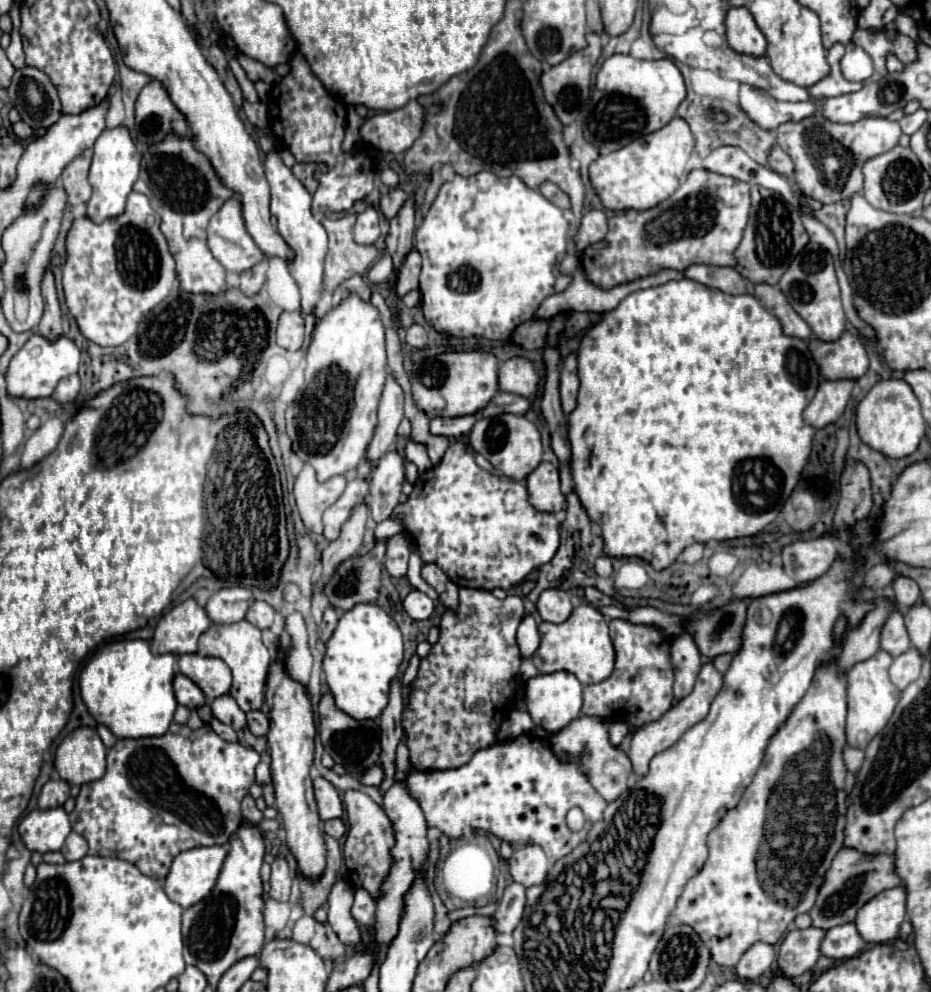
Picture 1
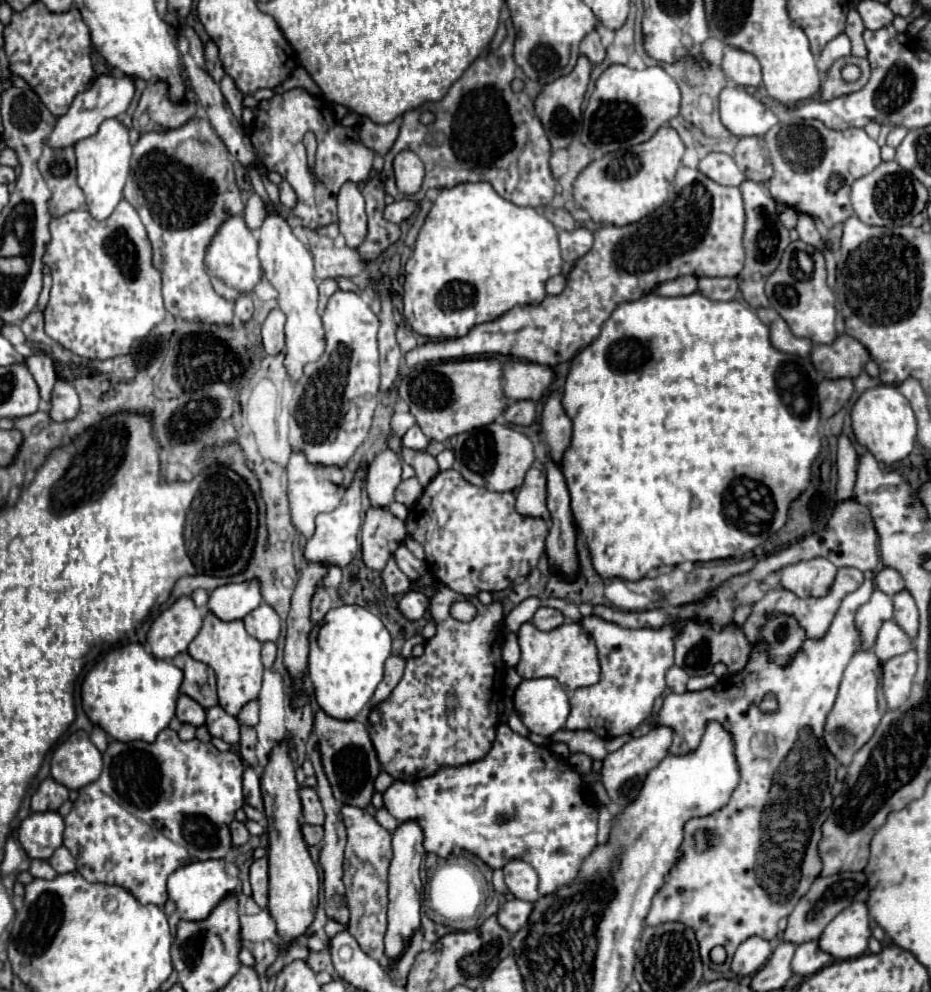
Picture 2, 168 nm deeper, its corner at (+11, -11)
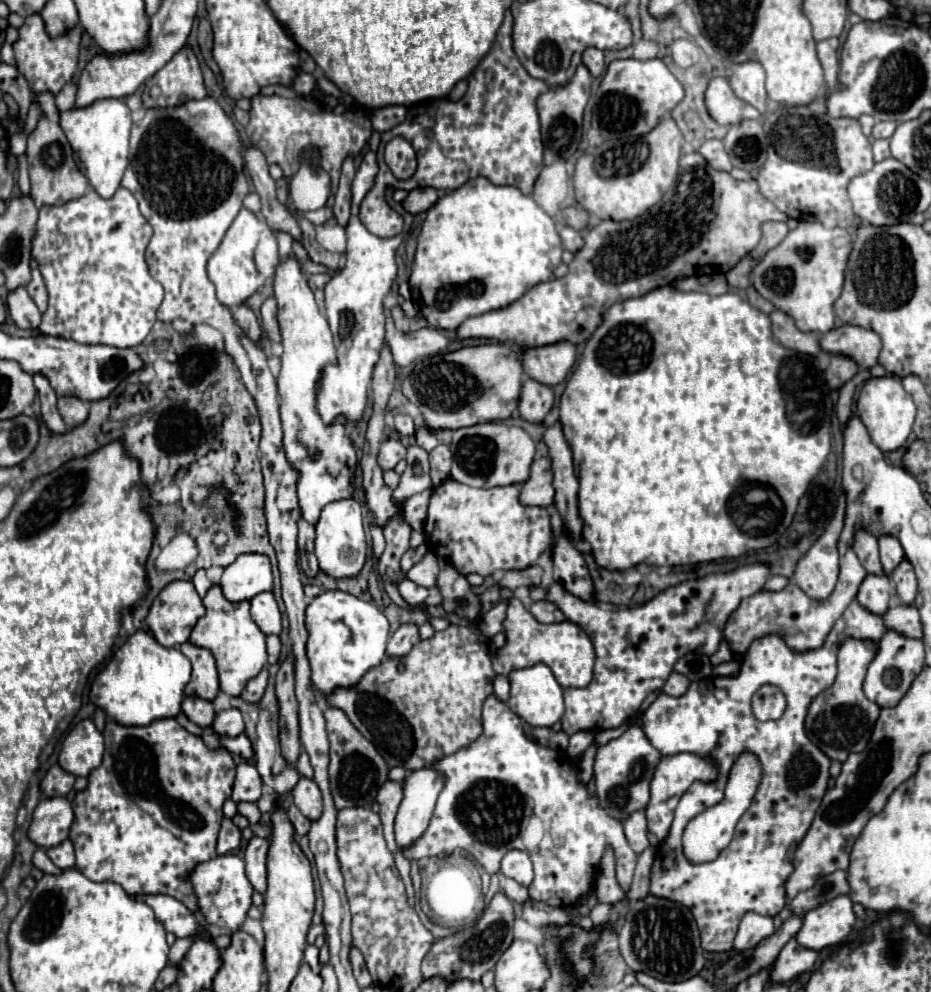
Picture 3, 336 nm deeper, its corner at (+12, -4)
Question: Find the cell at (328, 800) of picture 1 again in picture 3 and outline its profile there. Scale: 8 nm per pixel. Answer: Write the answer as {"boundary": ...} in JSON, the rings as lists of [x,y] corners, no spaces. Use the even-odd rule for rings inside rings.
{"boundary":[[[299,778],[299,782],[295,784],[291,792],[293,792],[293,802],[303,812],[303,816],[307,816],[309,820],[317,820],[321,816],[323,800],[321,800],[321,790],[315,784],[315,780]]]}

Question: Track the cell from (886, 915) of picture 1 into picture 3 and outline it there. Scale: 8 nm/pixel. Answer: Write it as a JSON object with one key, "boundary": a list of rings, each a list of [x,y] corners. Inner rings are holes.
{"boundary":[[[837,896],[819,908],[813,908],[803,918],[803,928],[795,934],[799,946],[809,950],[823,950],[839,946],[853,930],[855,912],[849,896]]]}

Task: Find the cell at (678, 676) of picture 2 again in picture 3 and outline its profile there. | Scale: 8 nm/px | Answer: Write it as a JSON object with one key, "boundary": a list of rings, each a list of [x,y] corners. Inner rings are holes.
{"boundary":[[[671,674],[669,680],[663,686],[663,692],[669,694],[669,696],[683,696],[683,692],[687,692],[689,684],[691,682],[687,680],[687,676],[683,676],[683,674]]]}

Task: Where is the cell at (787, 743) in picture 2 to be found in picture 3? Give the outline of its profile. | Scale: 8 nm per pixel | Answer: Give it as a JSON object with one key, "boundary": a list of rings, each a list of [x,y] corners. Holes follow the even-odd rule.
{"boundary":[[[853,600],[835,622],[821,648],[799,654],[789,650],[779,636],[759,638],[745,654],[737,678],[713,676],[693,682],[687,694],[679,698],[659,694],[645,710],[643,732],[663,756],[691,752],[711,758],[719,768],[719,776],[713,782],[695,782],[689,792],[681,796],[669,836],[657,846],[651,870],[651,894],[681,902],[693,912],[701,930],[703,950],[731,950],[739,920],[745,912],[753,910],[763,916],[777,916],[785,906],[787,896],[783,884],[793,872],[795,848],[807,834],[829,782],[831,760],[811,744],[803,728],[807,708],[819,692],[833,684],[837,676],[837,650],[847,636],[879,642],[883,634],[883,616],[869,612]],[[763,684],[777,686],[787,698],[787,710],[775,722],[759,722],[751,712],[751,696]],[[745,750],[757,754],[763,764],[763,778],[757,794],[747,812],[739,818],[731,844],[713,862],[691,864],[683,856],[681,834],[691,814],[699,814],[721,802],[735,756]]]}

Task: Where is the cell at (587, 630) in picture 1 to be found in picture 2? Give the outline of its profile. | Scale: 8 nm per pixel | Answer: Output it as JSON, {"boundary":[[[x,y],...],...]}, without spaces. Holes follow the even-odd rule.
{"boundary":[[[566,621],[548,633],[538,631],[532,623],[524,623],[518,631],[518,643],[522,649],[522,657],[516,665],[516,671],[522,679],[554,677],[564,689],[570,691],[596,685],[600,679],[600,665],[594,639],[576,621]]]}

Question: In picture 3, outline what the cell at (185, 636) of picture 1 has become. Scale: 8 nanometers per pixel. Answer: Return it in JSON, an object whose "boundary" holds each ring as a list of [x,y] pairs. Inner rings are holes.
{"boundary":[[[175,580],[175,582],[169,582],[159,592],[155,602],[151,604],[149,614],[147,614],[147,624],[149,624],[149,630],[153,632],[153,636],[159,644],[181,646],[183,642],[189,640],[189,634],[191,634],[193,626],[197,624],[197,620],[203,614],[205,614],[205,606],[203,606],[193,582],[191,580]]]}

